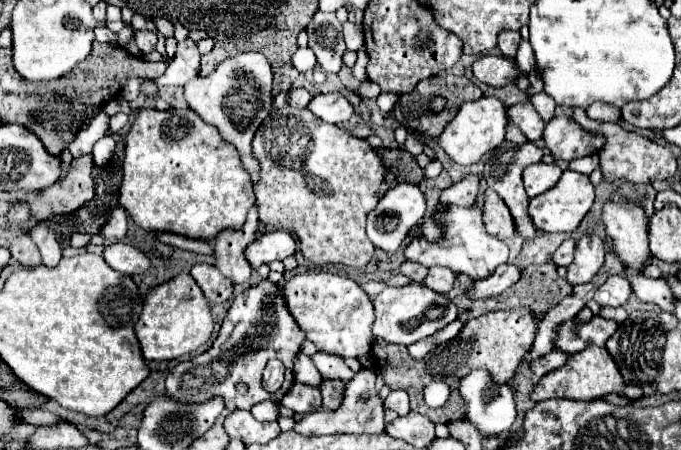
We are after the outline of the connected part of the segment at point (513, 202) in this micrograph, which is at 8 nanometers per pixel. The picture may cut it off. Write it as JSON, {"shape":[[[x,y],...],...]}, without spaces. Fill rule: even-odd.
{"shape":[[[504,140],[498,148],[492,150],[486,166],[484,166],[484,178],[488,182],[488,186],[498,192],[502,196],[502,200],[506,202],[506,206],[510,208],[510,214],[514,218],[514,224],[516,224],[516,236],[524,238],[524,240],[532,240],[536,238],[536,230],[534,230],[534,224],[530,222],[530,216],[528,216],[528,194],[524,190],[524,184],[522,184],[522,172],[526,166],[534,164],[534,162],[540,162],[544,156],[544,152],[532,144],[532,142],[526,142],[524,146],[518,146],[514,142],[508,142]]]}

